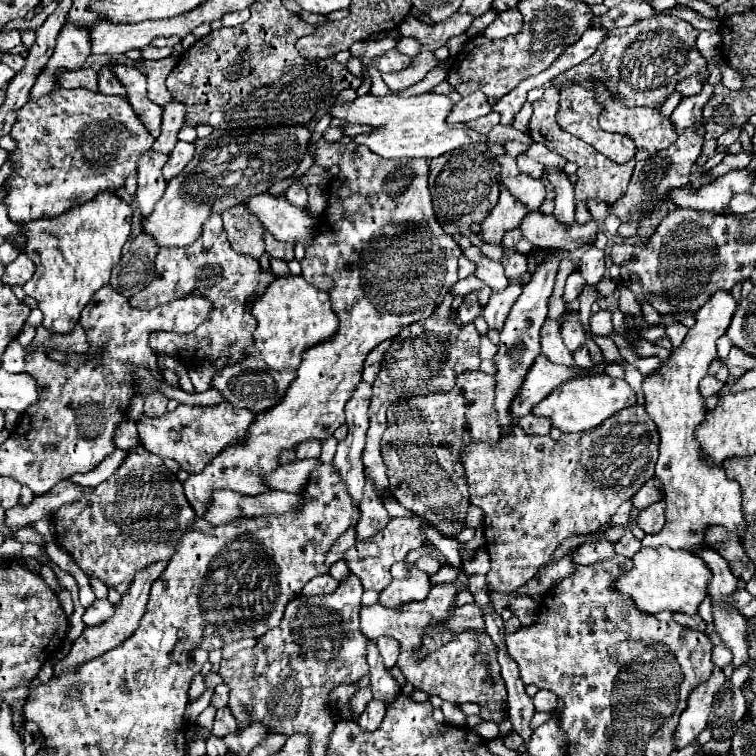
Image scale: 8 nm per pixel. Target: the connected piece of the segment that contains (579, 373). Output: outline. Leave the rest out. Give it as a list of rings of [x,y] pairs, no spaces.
[[[544,355],[538,357],[538,361],[534,361],[534,365],[530,367],[530,373],[526,375],[526,385],[522,387],[522,393],[516,397],[514,405],[510,405],[510,411],[514,413],[516,419],[520,419],[522,415],[530,413],[534,409],[534,405],[538,405],[546,395],[552,393],[554,387],[562,385],[564,381],[572,379],[572,377],[584,377],[584,375],[600,375],[604,373],[610,365],[610,361],[602,361],[602,363],[594,363],[588,371],[580,369],[578,365],[574,367],[566,367],[566,365],[554,365],[550,359],[546,361]]]

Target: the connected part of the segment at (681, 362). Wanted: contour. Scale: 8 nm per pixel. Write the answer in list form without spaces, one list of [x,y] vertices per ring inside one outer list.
[[[718,291],[706,305],[696,313],[696,325],[684,337],[682,345],[672,349],[670,357],[662,361],[662,367],[652,375],[644,377],[642,391],[646,397],[646,413],[658,427],[660,433],[660,457],[656,461],[656,477],[664,487],[664,503],[666,503],[666,525],[662,531],[654,535],[646,535],[642,539],[642,547],[660,547],[670,545],[672,549],[694,551],[700,547],[708,547],[704,535],[708,527],[720,525],[728,533],[744,539],[748,521],[742,511],[742,489],[736,481],[726,479],[724,469],[710,469],[710,465],[702,465],[698,445],[694,445],[694,427],[706,415],[706,401],[698,391],[698,383],[708,375],[710,363],[716,355],[716,339],[724,335],[730,325],[730,317],[734,315],[736,301],[730,293]]]

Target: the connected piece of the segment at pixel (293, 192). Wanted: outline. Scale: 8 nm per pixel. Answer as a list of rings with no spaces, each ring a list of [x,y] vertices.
[[[294,183],[288,191],[286,191],[286,197],[296,205],[296,207],[306,207],[308,205],[308,193],[306,189],[300,185],[300,183]]]

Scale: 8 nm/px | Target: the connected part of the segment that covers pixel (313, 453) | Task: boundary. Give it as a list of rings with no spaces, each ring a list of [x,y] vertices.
[[[310,439],[310,441],[304,441],[302,445],[298,445],[296,449],[296,457],[298,459],[318,459],[322,453],[322,441],[320,439]]]

